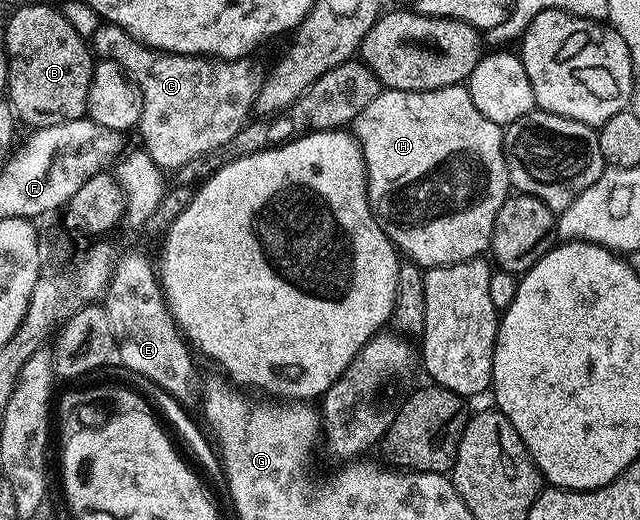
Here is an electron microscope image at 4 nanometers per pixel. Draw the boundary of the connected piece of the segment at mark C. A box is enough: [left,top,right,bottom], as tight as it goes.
[92,21,260,169]

